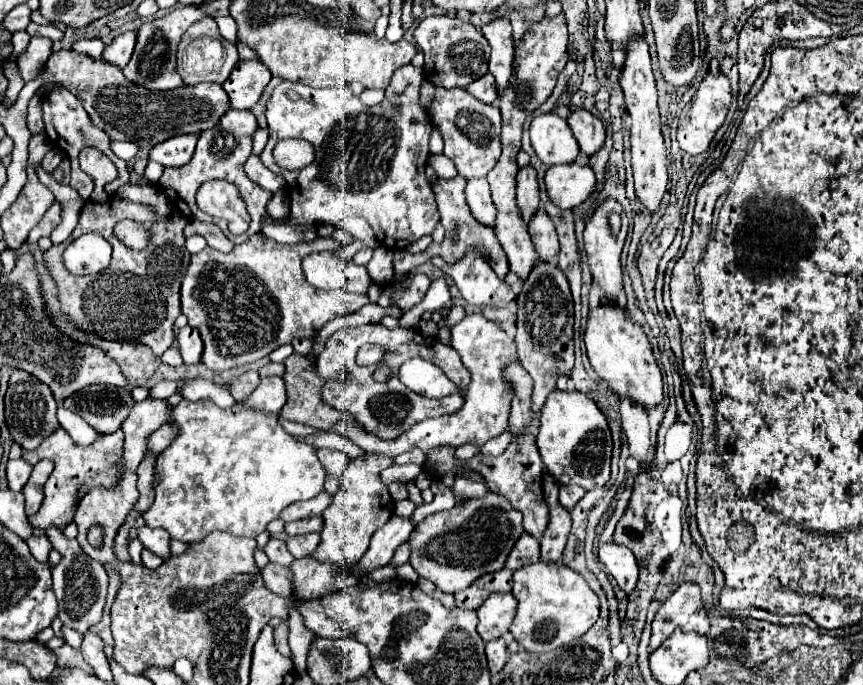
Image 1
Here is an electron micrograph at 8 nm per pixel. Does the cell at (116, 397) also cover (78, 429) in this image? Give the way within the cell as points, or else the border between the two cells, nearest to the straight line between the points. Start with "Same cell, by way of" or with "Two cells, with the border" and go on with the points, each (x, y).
Two cells, with the border (62, 407), (82, 417), (90, 426), (103, 432), (103, 435)

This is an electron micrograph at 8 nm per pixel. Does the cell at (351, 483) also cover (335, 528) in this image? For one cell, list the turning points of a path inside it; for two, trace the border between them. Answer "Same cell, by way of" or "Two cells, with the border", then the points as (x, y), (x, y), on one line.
Same cell, by way of (345, 507)

